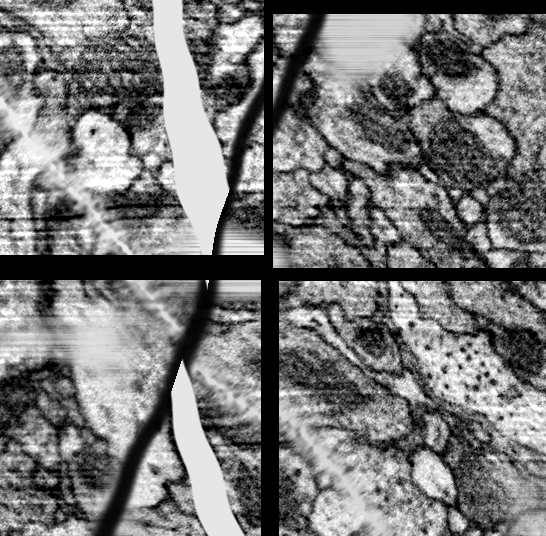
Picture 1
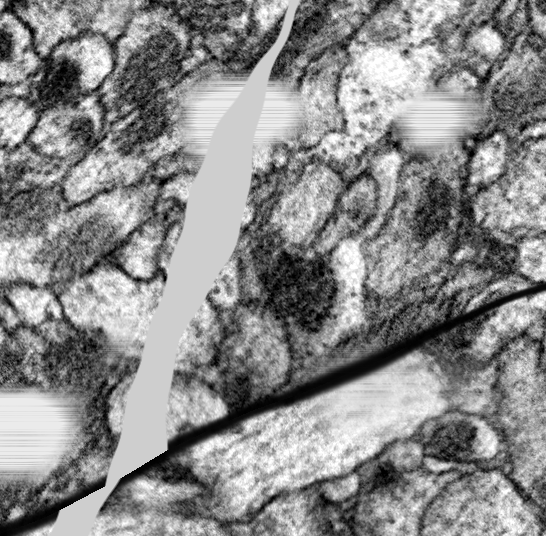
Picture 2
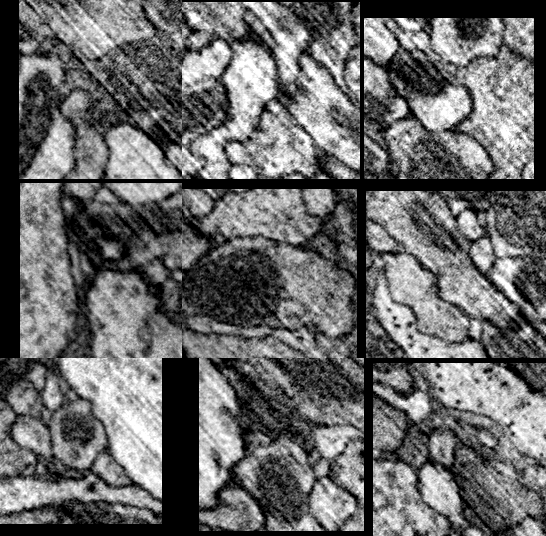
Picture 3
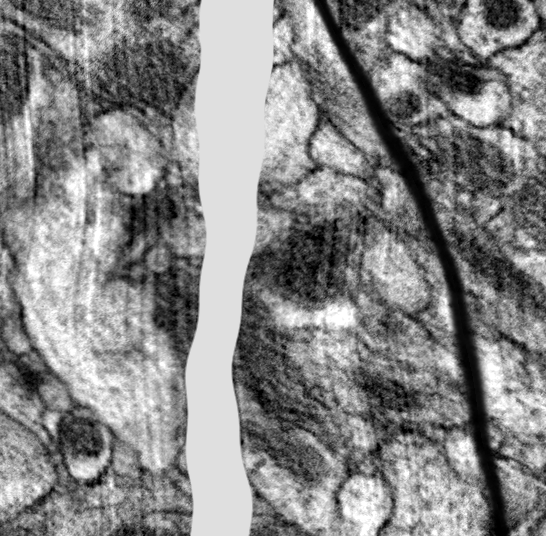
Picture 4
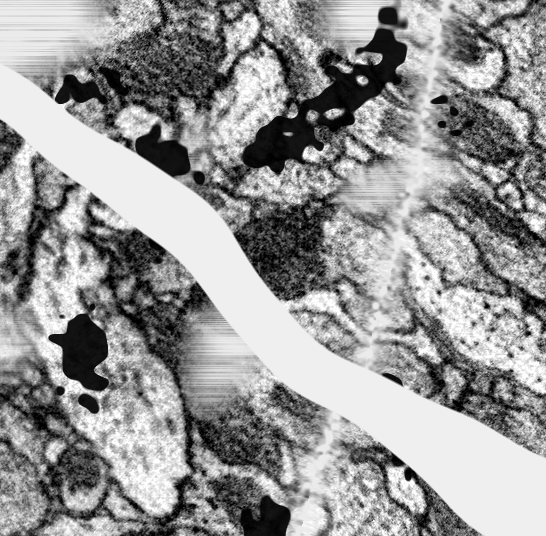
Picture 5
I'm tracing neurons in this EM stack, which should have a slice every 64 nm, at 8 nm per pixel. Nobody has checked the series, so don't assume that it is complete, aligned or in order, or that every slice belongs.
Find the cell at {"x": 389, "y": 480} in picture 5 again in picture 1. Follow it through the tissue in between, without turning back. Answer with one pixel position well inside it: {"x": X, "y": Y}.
{"x": 428, "y": 470}

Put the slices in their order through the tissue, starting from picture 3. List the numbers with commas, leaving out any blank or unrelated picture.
3, 1, 5, 4, 2

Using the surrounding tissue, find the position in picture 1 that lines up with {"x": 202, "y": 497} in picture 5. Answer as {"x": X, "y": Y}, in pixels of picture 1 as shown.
{"x": 184, "y": 484}

